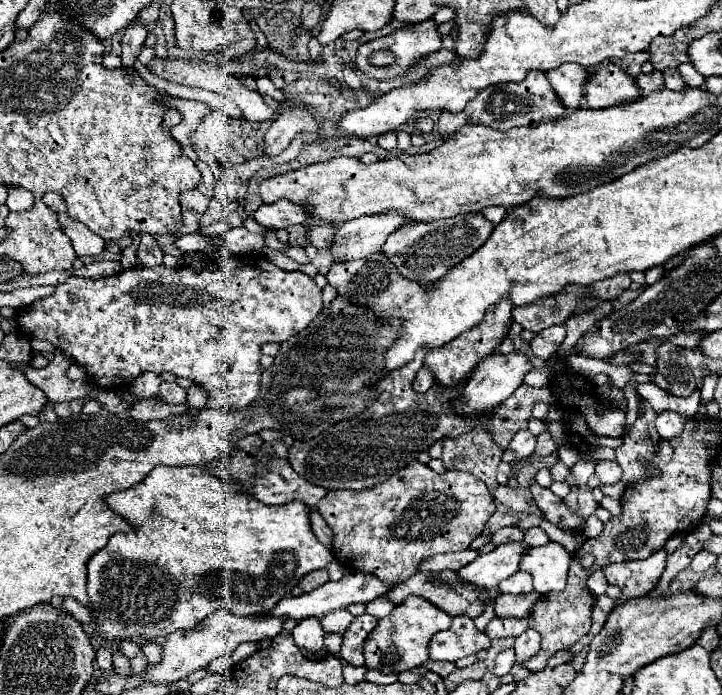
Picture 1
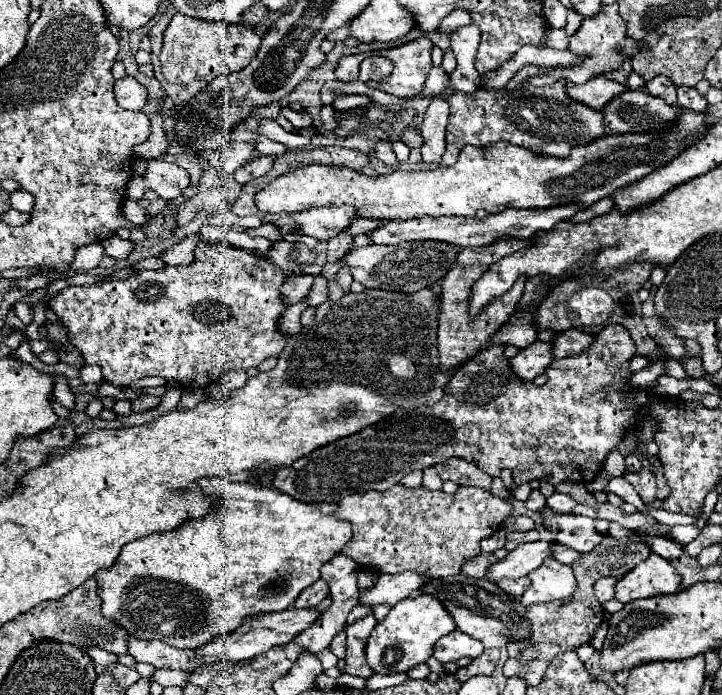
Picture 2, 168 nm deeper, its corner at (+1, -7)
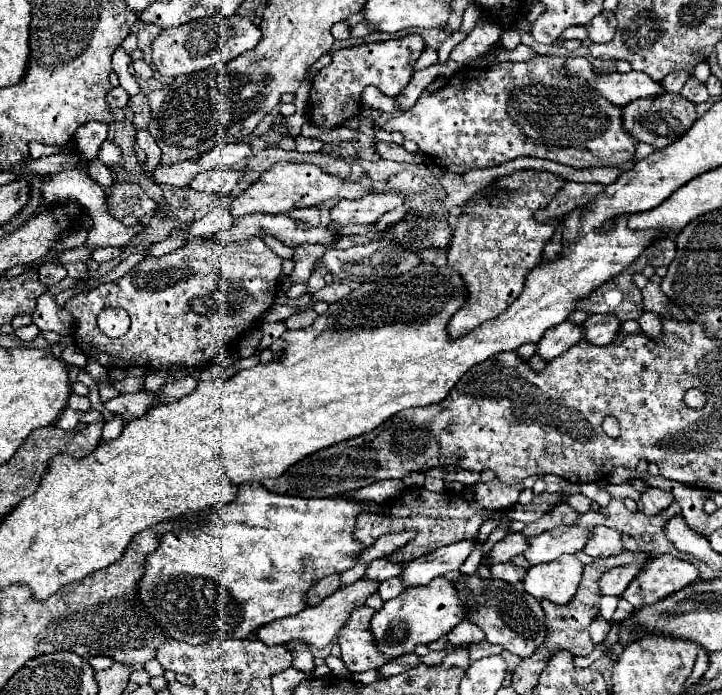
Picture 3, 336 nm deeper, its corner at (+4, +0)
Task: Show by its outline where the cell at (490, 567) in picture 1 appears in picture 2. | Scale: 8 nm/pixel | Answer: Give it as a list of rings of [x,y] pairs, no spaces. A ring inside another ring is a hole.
[[[546,540],[520,544],[518,548],[508,552],[506,558],[494,562],[486,570],[486,580],[490,580],[490,582],[498,582],[502,578],[518,580],[518,578],[526,576],[528,572],[536,570],[542,564],[542,560],[548,556],[550,556],[550,542],[546,542]]]

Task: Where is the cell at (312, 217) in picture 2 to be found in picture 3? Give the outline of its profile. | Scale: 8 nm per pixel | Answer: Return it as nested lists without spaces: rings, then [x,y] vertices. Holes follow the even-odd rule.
[[[387,191],[387,193],[371,193],[361,199],[341,199],[331,209],[331,223],[337,225],[349,225],[349,223],[361,223],[371,225],[375,223],[383,213],[395,209],[405,199],[399,193]]]

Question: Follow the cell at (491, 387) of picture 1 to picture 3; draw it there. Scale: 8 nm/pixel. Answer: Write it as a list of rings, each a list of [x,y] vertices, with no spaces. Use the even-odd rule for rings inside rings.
[[[563,321],[557,327],[551,327],[545,331],[541,341],[537,343],[537,355],[541,355],[545,361],[551,361],[565,353],[569,347],[579,343],[583,339],[583,325],[575,325],[571,321]]]

